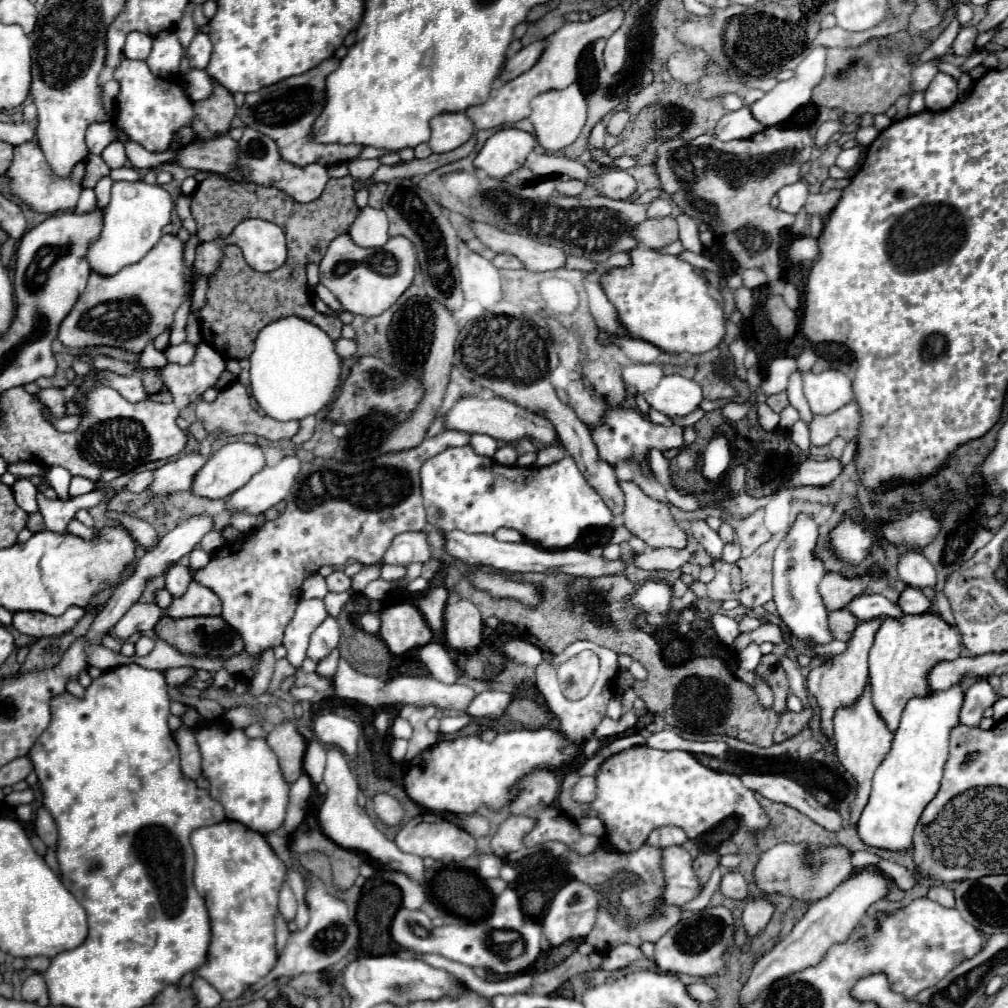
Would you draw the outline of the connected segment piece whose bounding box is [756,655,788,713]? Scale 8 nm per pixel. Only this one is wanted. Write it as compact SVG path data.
M764 655L760 665L756 667L756 675L760 675L774 691L774 711L786 711L786 697L788 697L788 677L782 669L780 661L774 655Z

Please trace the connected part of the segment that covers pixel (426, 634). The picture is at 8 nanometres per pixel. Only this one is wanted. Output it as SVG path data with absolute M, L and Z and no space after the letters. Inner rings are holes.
M412 603L386 607L380 613L380 619L380 637L396 655L402 655L410 649L418 649L432 639L424 617Z

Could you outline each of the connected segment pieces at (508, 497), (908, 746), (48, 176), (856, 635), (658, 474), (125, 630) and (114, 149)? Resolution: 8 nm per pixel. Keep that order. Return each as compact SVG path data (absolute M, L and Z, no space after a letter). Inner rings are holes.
M470 445L450 447L434 457L430 457L422 469L422 499L428 515L428 523L442 529L460 529L464 533L486 533L492 535L496 529L516 529L528 541L544 549L568 549L586 527L616 527L612 511L606 507L602 497L588 485L588 481L578 471L572 457L564 457L548 467L508 467L500 465L490 457L476 455Z
M956 683L946 691L934 691L924 697L912 697L894 733L890 751L878 765L870 799L860 815L858 833L866 845L904 851L912 847L916 821L924 807L934 799L942 781L942 769L948 759L948 737L960 725L960 709L964 703L962 685Z
M32 139L32 141L20 143L20 145L14 147L14 157L12 157L12 163L10 163L6 175L10 179L10 191L16 197L20 197L22 203L26 203L32 211L52 215L52 213L58 213L58 211L72 211L76 207L80 191L82 191L84 167L86 167L86 163L80 161L80 163L74 165L74 169L72 169L72 173L68 177L56 175L50 169L48 161L44 159L38 141Z
M872 619L872 621L858 621L858 627L854 629L850 641L848 641L848 649L840 655L836 655L830 661L822 661L820 667L814 667L808 673L808 691L816 697L818 705L822 707L822 731L826 733L826 737L830 739L830 743L834 743L832 737L832 717L834 717L834 709L842 707L842 705L852 705L858 699L858 693L862 693L862 689L868 683L868 651L872 647L874 635L880 627L882 619Z
M654 449L654 451L650 453L650 469L652 469L656 481L660 481L662 485L672 485L670 465L668 465L668 461L664 459L664 455L662 455L658 449Z
M136 603L132 605L126 615L114 625L114 635L118 639L128 639L130 635L138 633L138 631L148 631L152 629L162 617L162 609L158 609L154 603L144 605L144 603Z
M114 141L114 143L110 143L104 151L102 151L102 155L100 155L102 159L104 159L104 163L110 167L110 169L118 169L118 167L124 167L124 163L126 163L126 153L124 153L124 145L120 143L120 141Z

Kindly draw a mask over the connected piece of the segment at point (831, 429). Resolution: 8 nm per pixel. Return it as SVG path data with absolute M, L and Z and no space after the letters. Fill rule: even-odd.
M848 403L830 415L814 415L812 421L808 423L810 443L822 447L828 445L838 435L844 439L854 439L858 435L858 425L860 425L858 405L854 403Z

